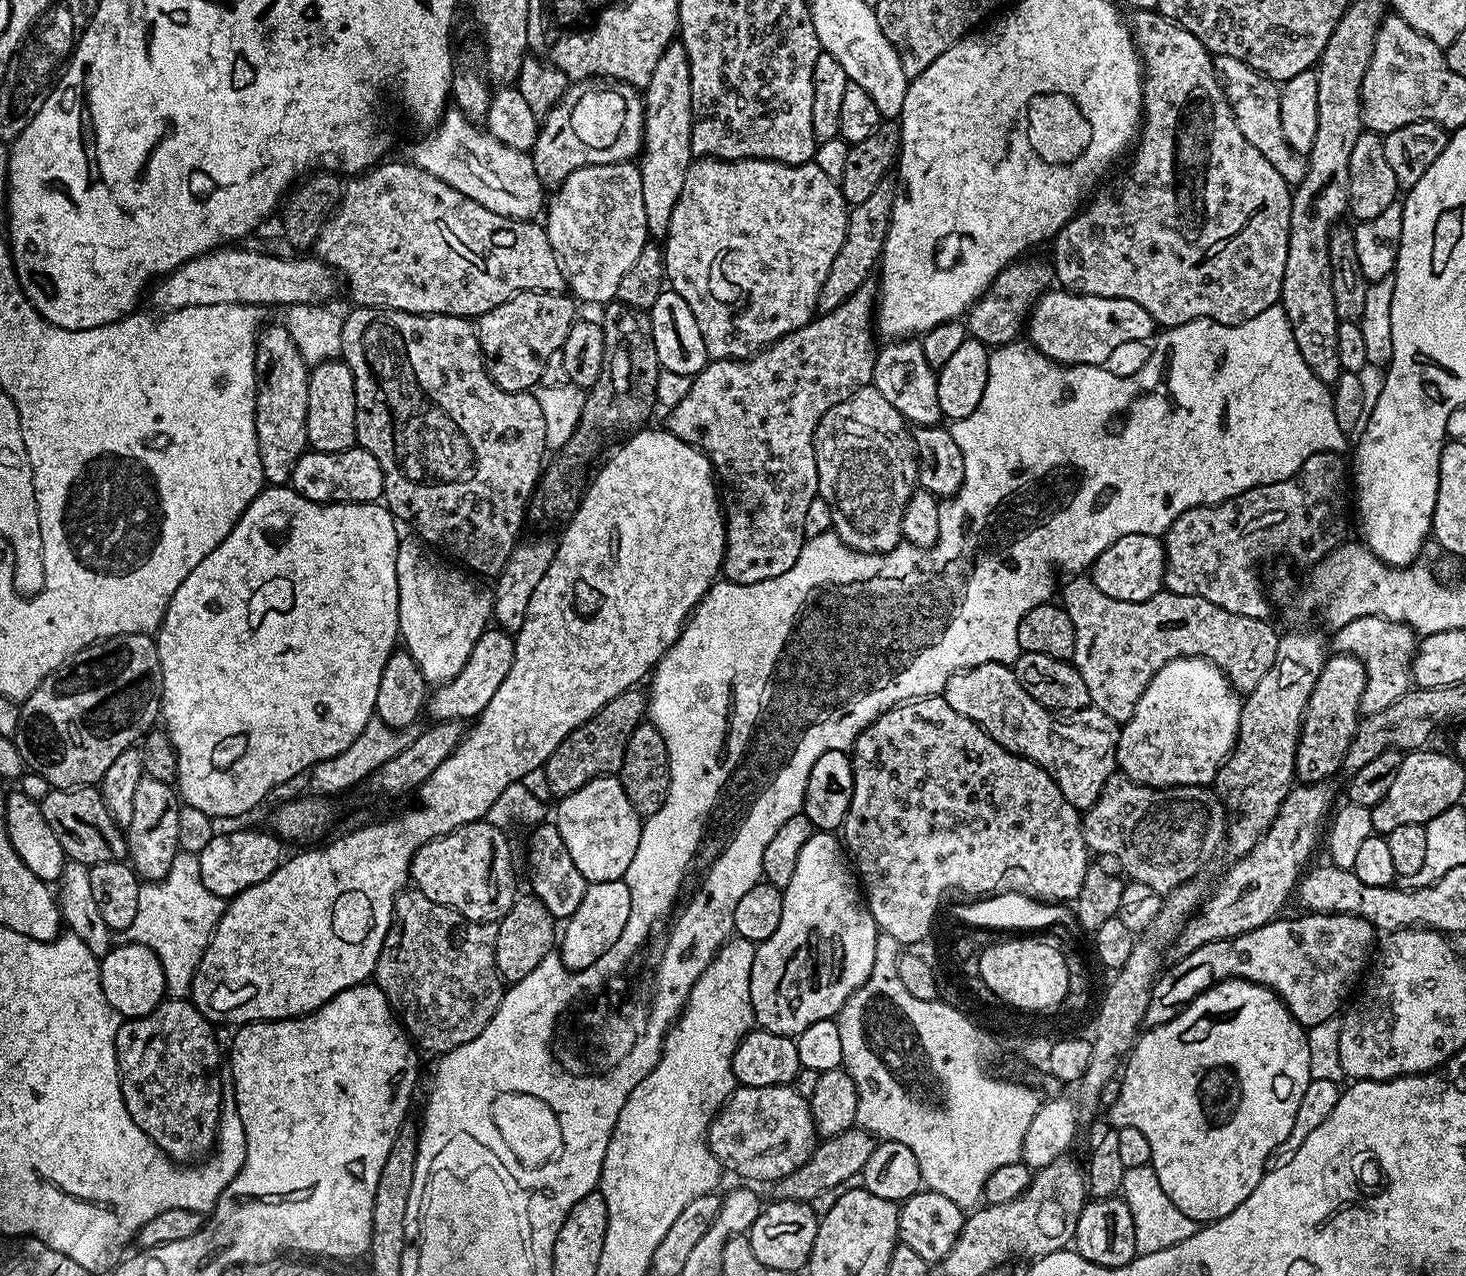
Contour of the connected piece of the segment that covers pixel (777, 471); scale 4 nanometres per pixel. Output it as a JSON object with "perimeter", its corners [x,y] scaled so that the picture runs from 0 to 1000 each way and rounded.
{"perimeter":[[[590,224],[583,230],[572,243],[557,247],[548,257],[536,262],[533,266],[525,270],[523,273],[511,279],[510,282],[486,282],[480,286],[478,292],[475,292],[469,307],[463,311],[456,326],[455,338],[459,339],[465,346],[473,348],[477,354],[483,358],[486,363],[486,371],[490,377],[491,397],[494,399],[494,415],[495,425],[494,426],[494,444],[492,451],[495,455],[500,458],[514,458],[525,453],[531,453],[544,440],[544,434],[547,431],[548,424],[548,413],[550,412],[550,400],[553,400],[553,393],[558,390],[558,365],[557,364],[557,335],[560,328],[572,315],[582,310],[585,306],[593,303],[595,299],[595,288],[598,285],[598,274],[595,273],[595,260],[596,263],[596,245],[599,241],[599,232],[594,225]]]}

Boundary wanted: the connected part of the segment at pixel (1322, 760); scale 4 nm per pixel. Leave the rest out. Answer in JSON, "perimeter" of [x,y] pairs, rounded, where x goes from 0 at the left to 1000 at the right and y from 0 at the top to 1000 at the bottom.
{"perimeter":[[[917,511],[907,513],[903,519],[902,528],[894,544],[889,565],[887,567],[887,578],[884,585],[884,611],[888,614],[899,614],[908,612],[911,605],[917,600],[918,588],[928,566],[928,551],[929,541],[932,541],[932,525],[926,516]]]}

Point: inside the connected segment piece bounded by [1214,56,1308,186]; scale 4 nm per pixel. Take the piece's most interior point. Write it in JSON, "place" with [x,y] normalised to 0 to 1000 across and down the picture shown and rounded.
{"place":[856,78]}

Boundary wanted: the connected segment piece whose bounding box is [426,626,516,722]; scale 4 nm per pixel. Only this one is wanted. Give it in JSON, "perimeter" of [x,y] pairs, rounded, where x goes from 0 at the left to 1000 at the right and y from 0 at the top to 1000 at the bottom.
{"perimeter":[[[334,491],[323,503],[323,509],[321,509],[321,516],[318,516],[318,522],[309,533],[299,537],[293,545],[291,553],[291,560],[295,560],[295,565],[313,564],[314,566],[324,565],[325,562],[332,556],[334,547],[342,538],[345,528],[348,528],[348,522],[351,522],[351,506],[352,505],[350,496],[344,495],[340,491]]]}

